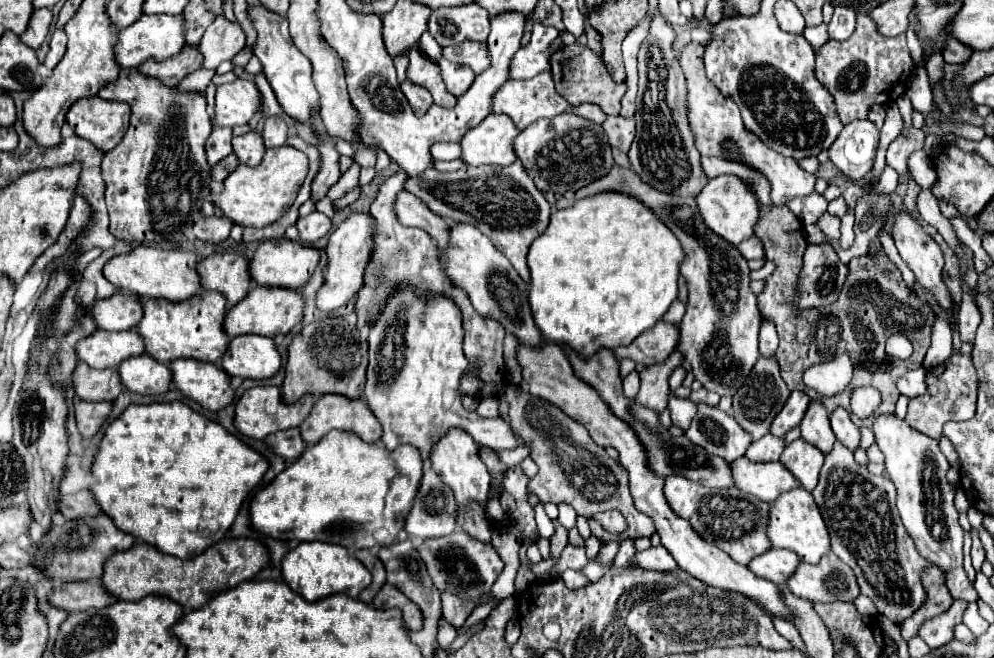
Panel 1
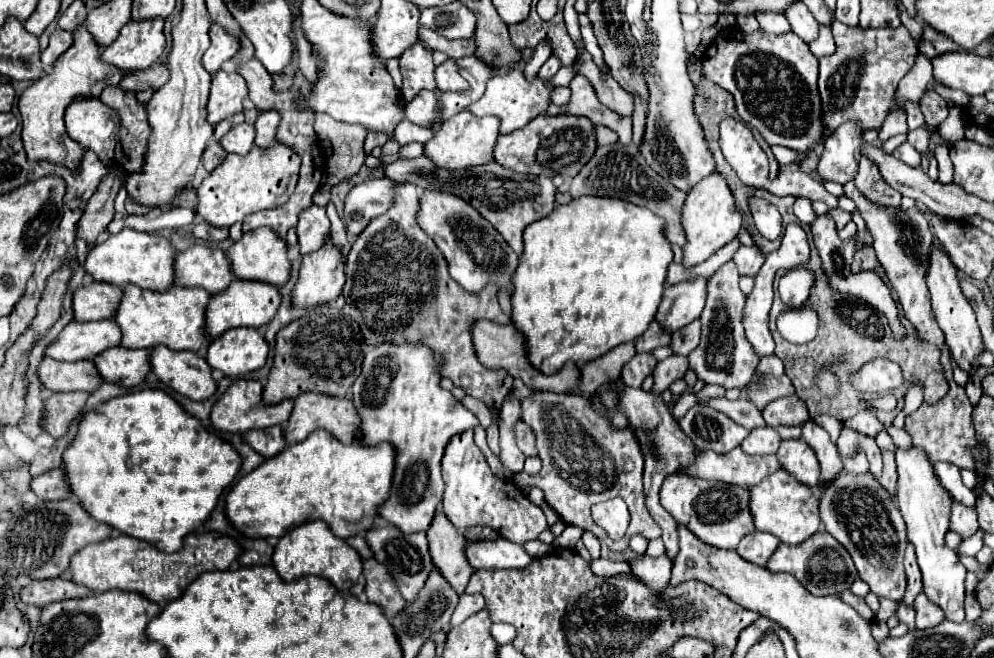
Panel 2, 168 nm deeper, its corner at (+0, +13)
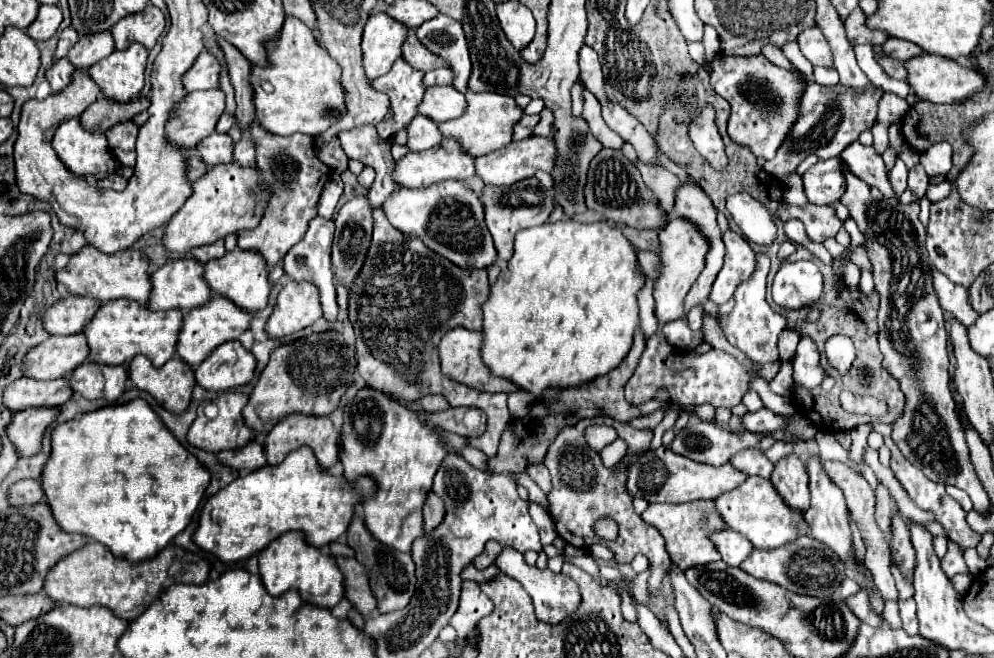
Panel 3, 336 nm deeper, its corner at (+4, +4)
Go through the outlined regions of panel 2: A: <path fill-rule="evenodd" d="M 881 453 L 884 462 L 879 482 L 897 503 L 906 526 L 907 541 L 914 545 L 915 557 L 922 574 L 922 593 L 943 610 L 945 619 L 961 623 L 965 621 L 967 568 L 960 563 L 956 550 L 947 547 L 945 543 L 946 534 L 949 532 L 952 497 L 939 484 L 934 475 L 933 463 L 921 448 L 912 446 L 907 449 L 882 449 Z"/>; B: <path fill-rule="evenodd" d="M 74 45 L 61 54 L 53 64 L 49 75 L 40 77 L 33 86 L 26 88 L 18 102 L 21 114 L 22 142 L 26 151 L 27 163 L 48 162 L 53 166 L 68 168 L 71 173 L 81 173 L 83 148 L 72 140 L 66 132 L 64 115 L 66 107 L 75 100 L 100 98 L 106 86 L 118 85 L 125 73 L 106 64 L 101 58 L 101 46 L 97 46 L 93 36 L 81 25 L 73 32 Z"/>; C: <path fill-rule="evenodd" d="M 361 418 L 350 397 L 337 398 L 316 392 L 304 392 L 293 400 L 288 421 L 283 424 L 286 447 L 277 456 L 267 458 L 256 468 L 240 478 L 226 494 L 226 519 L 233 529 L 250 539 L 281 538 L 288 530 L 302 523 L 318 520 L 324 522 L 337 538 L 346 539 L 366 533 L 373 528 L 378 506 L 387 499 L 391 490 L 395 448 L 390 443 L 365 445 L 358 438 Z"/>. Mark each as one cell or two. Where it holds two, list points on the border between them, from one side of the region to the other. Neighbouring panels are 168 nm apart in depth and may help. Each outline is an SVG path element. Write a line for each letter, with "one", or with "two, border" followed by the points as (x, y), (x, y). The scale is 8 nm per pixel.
A: two, border (894, 450), (897, 473), (896, 501)
B: one
C: two, border (357, 438), (349, 443), (343, 443), (325, 429), (318, 428), (301, 441), (287, 445)

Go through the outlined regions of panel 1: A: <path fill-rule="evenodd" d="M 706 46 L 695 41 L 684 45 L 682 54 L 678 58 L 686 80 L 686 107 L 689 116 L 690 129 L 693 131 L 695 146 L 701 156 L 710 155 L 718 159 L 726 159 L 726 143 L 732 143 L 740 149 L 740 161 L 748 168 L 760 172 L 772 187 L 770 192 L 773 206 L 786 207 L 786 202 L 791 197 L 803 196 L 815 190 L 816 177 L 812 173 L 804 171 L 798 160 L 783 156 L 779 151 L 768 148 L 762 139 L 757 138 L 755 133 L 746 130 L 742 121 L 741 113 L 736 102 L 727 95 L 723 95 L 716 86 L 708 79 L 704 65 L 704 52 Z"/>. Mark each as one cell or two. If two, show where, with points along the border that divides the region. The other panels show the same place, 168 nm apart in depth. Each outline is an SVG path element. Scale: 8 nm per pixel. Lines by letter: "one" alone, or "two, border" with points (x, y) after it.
A: one

